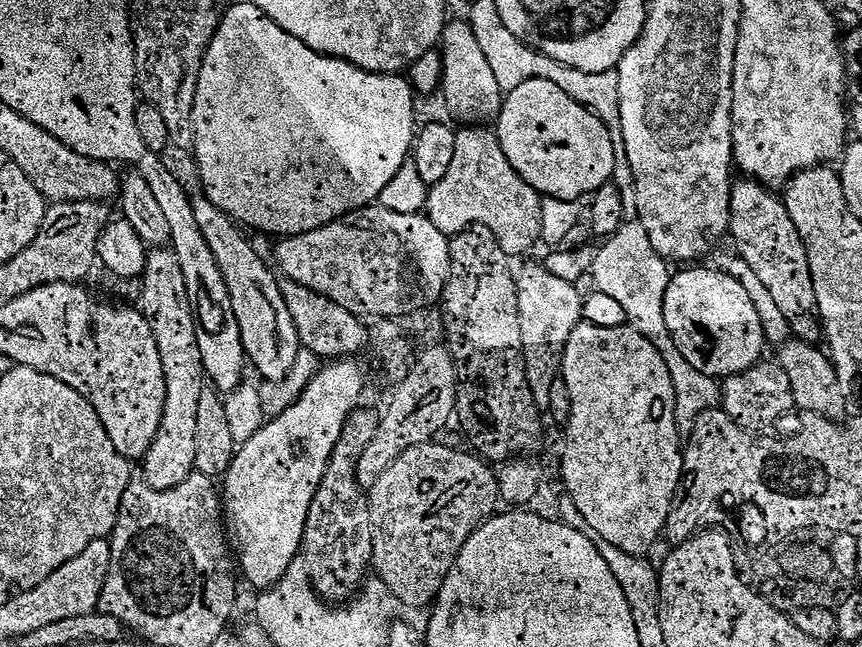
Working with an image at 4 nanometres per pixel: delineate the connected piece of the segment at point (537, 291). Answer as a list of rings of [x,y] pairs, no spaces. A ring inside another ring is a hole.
[[[528,264],[521,272],[515,273],[516,293],[518,294],[518,318],[522,318],[522,346],[524,347],[524,365],[526,366],[526,382],[530,386],[530,394],[534,394],[537,408],[544,410],[552,400],[552,391],[558,388],[558,381],[564,367],[564,347],[570,342],[570,334],[585,319],[584,300],[580,292],[568,280],[563,280],[556,272],[543,268],[540,264]]]

